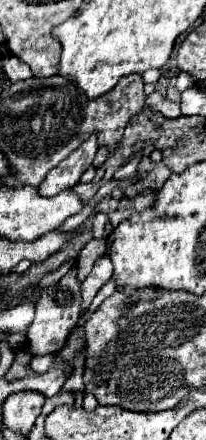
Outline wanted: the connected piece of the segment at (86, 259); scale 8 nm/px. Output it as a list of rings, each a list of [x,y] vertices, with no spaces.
[[[106,238],[90,240],[90,242],[82,248],[82,252],[80,252],[80,256],[78,256],[78,280],[80,280],[80,282],[86,280],[86,276],[88,276],[90,270],[92,270],[92,264],[94,264],[100,256],[106,254],[106,248],[108,248]]]

